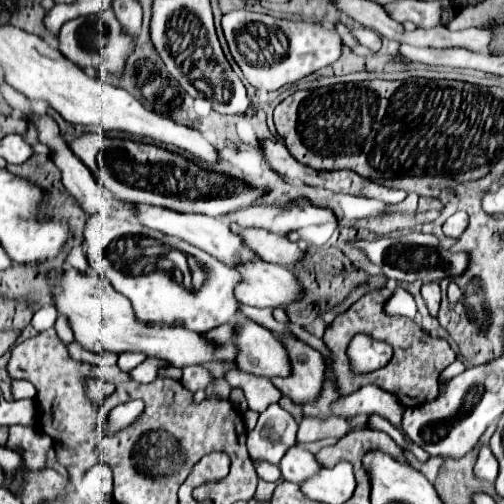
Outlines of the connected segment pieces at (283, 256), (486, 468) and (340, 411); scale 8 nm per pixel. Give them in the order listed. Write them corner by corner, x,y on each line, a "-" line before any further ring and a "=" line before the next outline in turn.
231,225
233,231
237,231
249,249
253,249
263,261
279,263
283,267
295,267
305,257
305,251
291,243
285,235
269,233
265,229
239,229
237,225
=
489,447
481,449
473,471
475,471
475,477
481,481
495,481
497,479
497,459
493,457
=
367,385
355,393
343,396
339,403
333,405
333,411
339,417
345,417
345,415
353,417
353,415
359,415
359,413
363,413
363,415
379,413
393,427
397,427
401,431
401,435
407,439
405,431
399,427
405,407
399,403
395,395
379,389
376,385

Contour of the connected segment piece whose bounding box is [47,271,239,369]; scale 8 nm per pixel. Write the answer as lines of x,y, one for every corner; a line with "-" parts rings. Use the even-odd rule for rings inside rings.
77,271
65,273
49,273
47,275
55,287
63,287
63,293
57,295
55,307
59,313
67,315
71,329
75,333
77,343
95,353
125,353
125,351
141,351
147,357
157,357
169,361
175,367
191,367
201,363
231,363
239,355
235,343
217,345
209,341
205,335
187,329
181,321
173,323
139,323
135,319
135,311
131,311
131,301
125,295
119,295
111,283
99,275
83,275

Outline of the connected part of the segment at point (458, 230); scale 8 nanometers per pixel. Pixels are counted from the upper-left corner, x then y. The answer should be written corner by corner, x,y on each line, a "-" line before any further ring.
459,211
455,213
453,217
449,217
443,225
443,233
447,237
453,237
453,239
459,239
461,233
467,229
467,223
469,223
469,215
465,211

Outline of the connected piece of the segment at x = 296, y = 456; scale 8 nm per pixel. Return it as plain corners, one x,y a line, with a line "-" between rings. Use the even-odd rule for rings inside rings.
293,445
287,455
281,459
281,473
283,473
283,479
285,481
291,481
291,483
305,483
307,479
311,479
311,475
315,475
315,471
319,471
319,467
323,467
315,455
299,445

